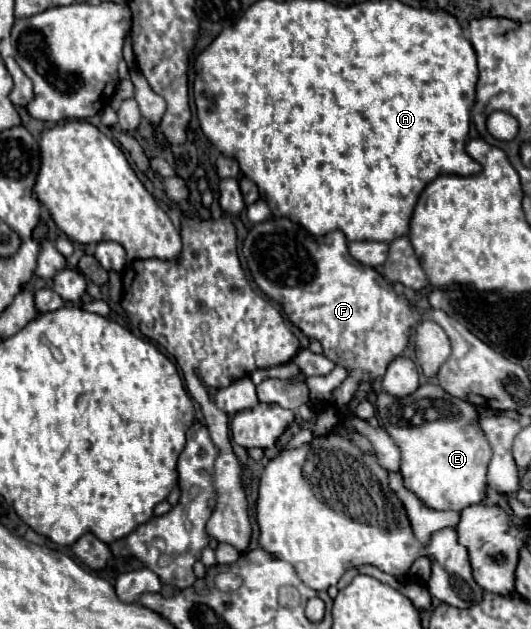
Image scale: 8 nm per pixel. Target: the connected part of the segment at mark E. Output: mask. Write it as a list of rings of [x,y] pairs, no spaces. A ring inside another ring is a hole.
[[[424,383],[406,397],[394,397],[384,391],[378,391],[374,395],[376,417],[402,453],[400,473],[408,491],[412,491],[426,507],[438,511],[462,511],[464,507],[482,503],[486,499],[486,469],[492,457],[492,449],[482,429],[478,429],[478,411],[474,409],[474,405],[448,395],[436,383]]]

